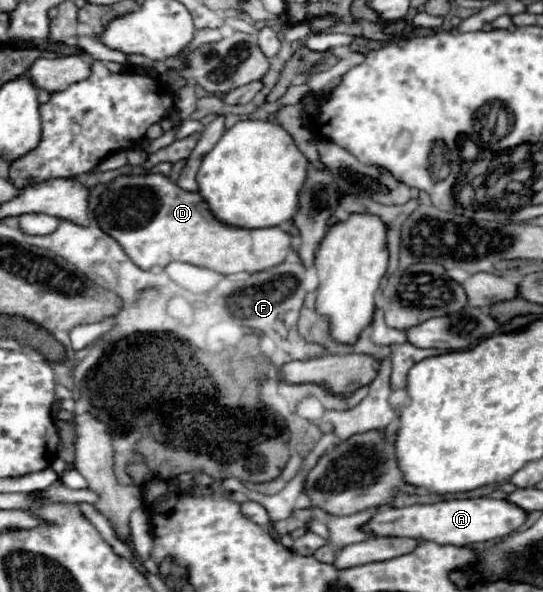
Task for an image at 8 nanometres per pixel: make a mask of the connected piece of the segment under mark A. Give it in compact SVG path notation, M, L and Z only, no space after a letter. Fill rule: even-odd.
M445 499L429 505L409 505L409 507L381 507L367 523L361 525L363 531L375 537L411 537L425 539L437 545L473 545L483 541L493 541L519 529L525 521L525 511L505 499Z

